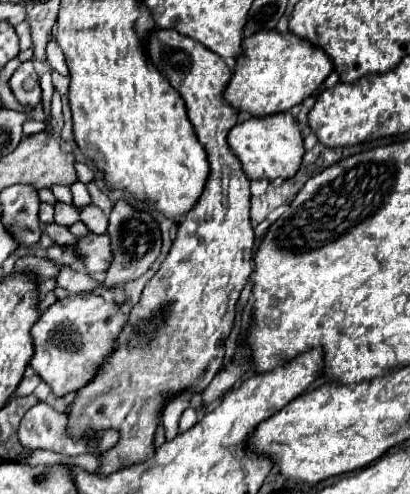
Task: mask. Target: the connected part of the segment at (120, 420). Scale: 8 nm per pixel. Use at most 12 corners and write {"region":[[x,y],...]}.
{"region":[[177,30],[145,52],[211,174],[67,436],[149,460],[165,406],[223,368],[253,272],[231,70]]}

